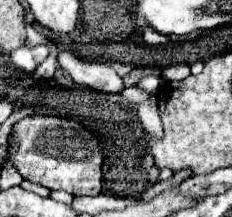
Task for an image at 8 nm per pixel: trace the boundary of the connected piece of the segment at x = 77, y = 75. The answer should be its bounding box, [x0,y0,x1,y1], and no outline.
[57,47,123,93]

